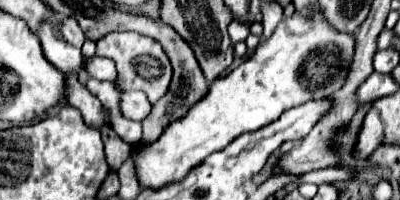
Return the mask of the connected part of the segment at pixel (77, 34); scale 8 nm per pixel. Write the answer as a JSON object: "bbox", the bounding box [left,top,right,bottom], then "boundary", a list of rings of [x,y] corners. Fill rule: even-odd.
{"bbox":[61,18,85,48],"boundary":[[[65,18],[63,24],[61,24],[61,32],[63,32],[63,36],[65,36],[65,40],[67,40],[69,44],[73,44],[73,46],[77,46],[77,48],[83,46],[85,36],[83,36],[83,30],[79,28],[79,24],[77,24],[75,20]]]}

